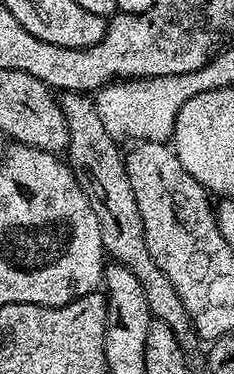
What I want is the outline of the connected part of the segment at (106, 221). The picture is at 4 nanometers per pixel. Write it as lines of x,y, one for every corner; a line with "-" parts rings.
62,92
59,103
69,131
67,158
81,189
91,202
91,210
95,210
95,218
99,218
99,234
103,234
106,257
112,263
131,270
131,274
135,274
135,278
143,282
143,294
147,294
147,306
151,314
171,326
171,334
179,338
181,348
192,350
199,344
197,331
187,314
187,306
183,306
183,298
179,298
179,290
171,286
171,278
167,278
167,274
159,270
159,266
155,266
155,258
151,258
151,250
147,250
139,202
135,202
135,190
131,190
131,178
127,178
122,149
117,149
120,148
118,141
107,134
107,129
99,118
97,105
88,95

